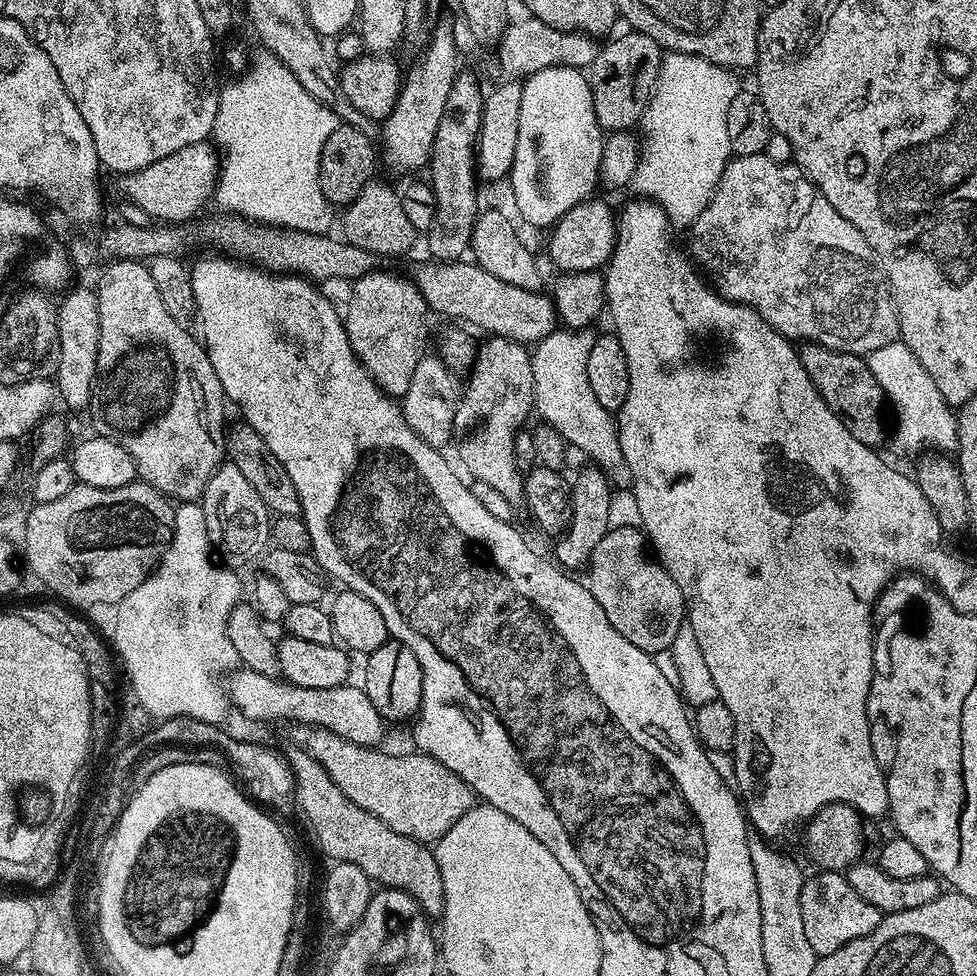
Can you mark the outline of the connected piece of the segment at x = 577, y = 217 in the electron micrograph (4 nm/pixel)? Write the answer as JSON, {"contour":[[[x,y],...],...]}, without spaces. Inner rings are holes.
{"contour":[[[589,198],[574,206],[557,220],[548,240],[548,256],[561,269],[561,273],[595,272],[603,269],[616,249],[617,213],[604,200]]]}

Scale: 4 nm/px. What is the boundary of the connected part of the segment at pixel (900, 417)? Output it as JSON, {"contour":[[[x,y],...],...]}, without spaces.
{"contour":[[[897,338],[878,350],[867,353],[868,368],[878,386],[882,386],[887,403],[896,411],[896,444],[904,452],[952,450],[958,444],[958,416],[953,405],[947,404],[926,366],[914,358],[910,346]]]}

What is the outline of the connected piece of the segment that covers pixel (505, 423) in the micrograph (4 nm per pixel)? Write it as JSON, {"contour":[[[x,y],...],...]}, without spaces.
{"contour":[[[489,335],[483,345],[479,345],[476,359],[467,373],[468,385],[463,385],[462,395],[456,401],[456,417],[454,418],[454,444],[456,452],[464,463],[464,468],[469,472],[472,480],[486,482],[502,498],[509,500],[513,506],[519,505],[524,498],[524,476],[514,462],[514,438],[517,432],[525,427],[524,419],[532,416],[534,394],[534,377],[531,370],[532,353],[525,345],[517,340],[507,340],[501,336]]]}

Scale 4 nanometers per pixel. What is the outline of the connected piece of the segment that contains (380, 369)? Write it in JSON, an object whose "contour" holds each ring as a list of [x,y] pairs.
{"contour":[[[373,270],[351,285],[352,297],[342,319],[346,338],[370,378],[386,395],[402,398],[410,390],[410,378],[418,362],[426,355],[424,348],[424,315],[430,309],[415,283],[392,272]]]}

